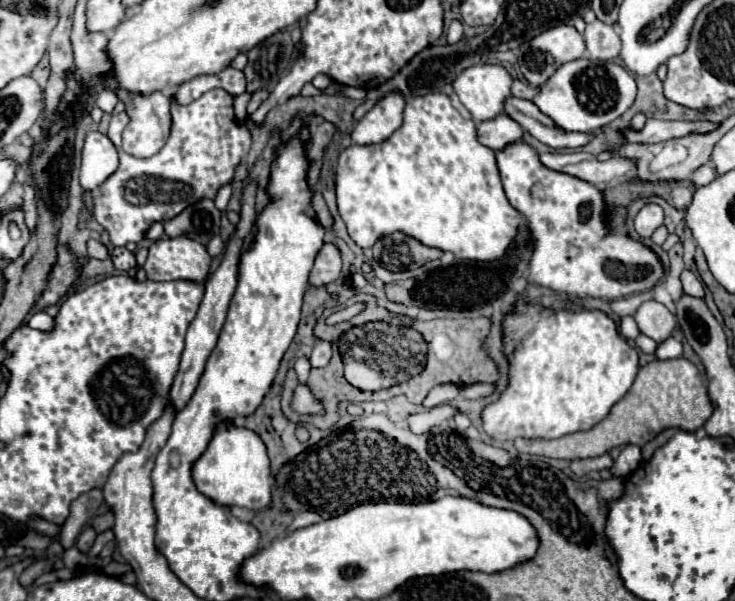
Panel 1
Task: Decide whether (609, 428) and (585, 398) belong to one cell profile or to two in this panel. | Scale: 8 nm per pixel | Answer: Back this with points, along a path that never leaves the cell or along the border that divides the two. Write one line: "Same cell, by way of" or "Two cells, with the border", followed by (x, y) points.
Two cells, with the border (549, 440), (591, 430), (591, 428), (596, 427), (601, 420), (607, 418), (611, 408), (625, 398), (627, 392), (634, 384), (637, 375)

